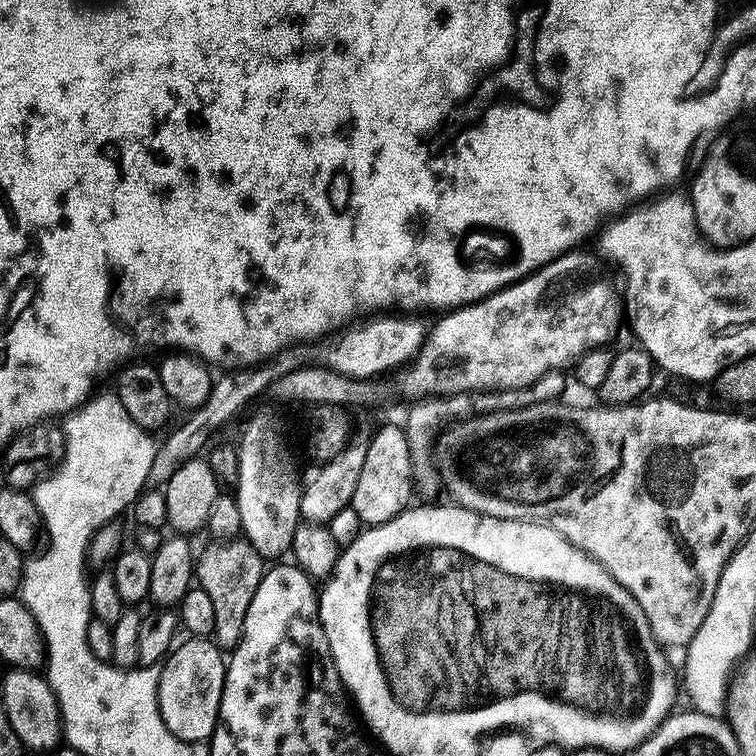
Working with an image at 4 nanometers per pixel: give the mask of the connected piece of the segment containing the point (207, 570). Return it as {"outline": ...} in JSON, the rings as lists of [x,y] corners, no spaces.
{"outline":[[[216,538],[204,549],[199,549],[194,560],[194,580],[206,595],[210,597],[210,603],[214,605],[214,640],[221,649],[231,650],[239,644],[242,638],[242,630],[246,622],[246,610],[250,610],[250,602],[254,602],[254,594],[258,594],[258,586],[262,582],[266,571],[266,561],[258,554],[258,550],[243,538]]]}

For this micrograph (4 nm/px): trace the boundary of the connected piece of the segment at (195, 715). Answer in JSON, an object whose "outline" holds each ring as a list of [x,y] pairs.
{"outline":[[[188,638],[185,641],[185,644],[177,643],[163,661],[156,697],[162,722],[166,722],[170,734],[188,744],[198,744],[211,741],[220,719],[226,656],[211,639]]]}

